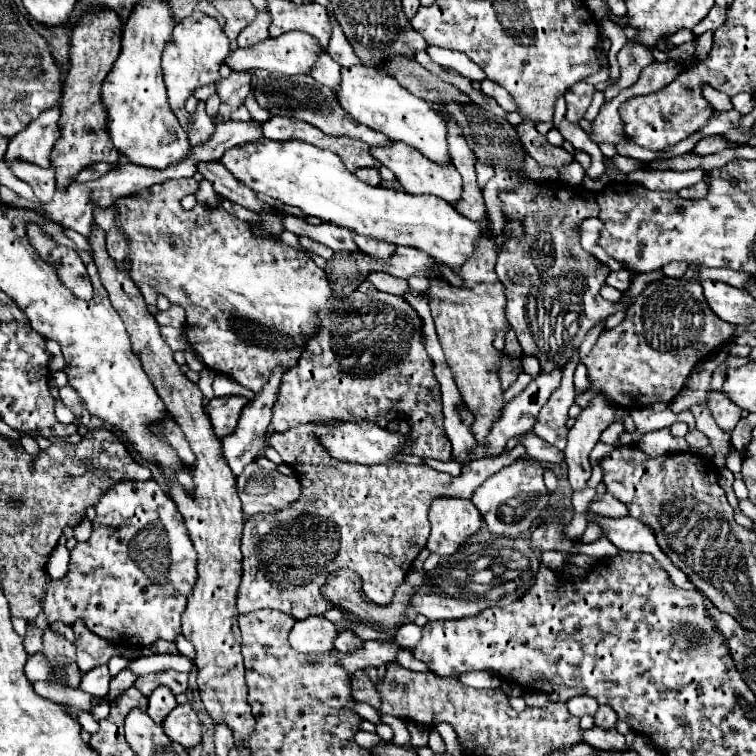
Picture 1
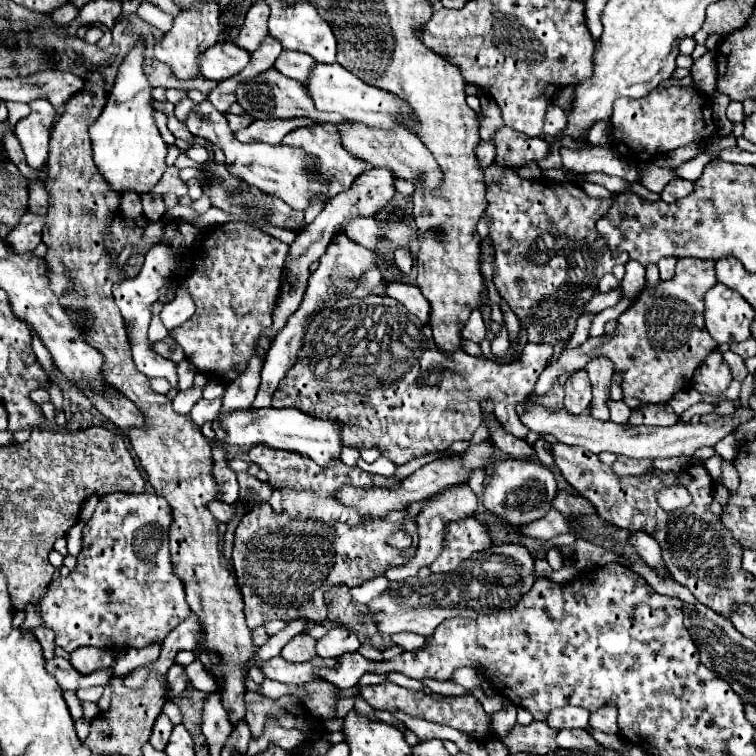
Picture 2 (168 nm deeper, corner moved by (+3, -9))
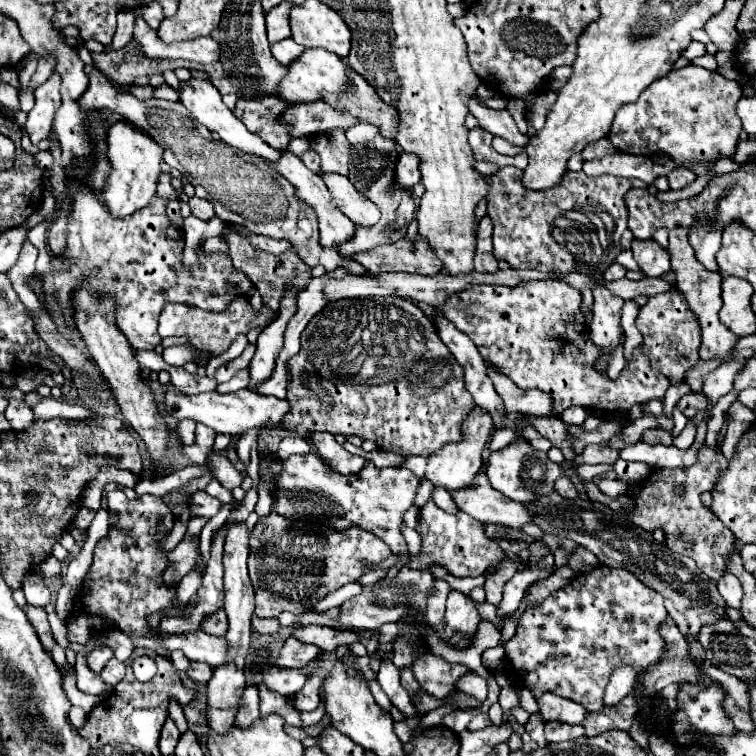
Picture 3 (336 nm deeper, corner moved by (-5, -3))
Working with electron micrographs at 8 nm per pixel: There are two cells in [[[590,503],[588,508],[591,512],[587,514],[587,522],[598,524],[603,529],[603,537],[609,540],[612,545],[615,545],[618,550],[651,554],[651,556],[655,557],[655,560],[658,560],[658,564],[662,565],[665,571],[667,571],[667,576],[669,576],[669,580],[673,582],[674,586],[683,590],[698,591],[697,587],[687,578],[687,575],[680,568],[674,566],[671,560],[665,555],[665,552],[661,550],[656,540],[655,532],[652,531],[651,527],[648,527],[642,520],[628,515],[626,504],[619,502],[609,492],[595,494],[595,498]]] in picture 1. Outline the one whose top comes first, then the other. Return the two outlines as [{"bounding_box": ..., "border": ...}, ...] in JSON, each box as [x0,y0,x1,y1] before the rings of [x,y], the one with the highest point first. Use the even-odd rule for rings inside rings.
[{"bounding_box":[589,492,628,518],"border":[[[609,492],[595,494],[595,498],[590,503],[589,511],[598,516],[624,518],[624,516],[628,515],[627,505],[619,502]]]},{"bounding_box":[587,512,698,591],"border":[[[589,512],[587,522],[598,524],[603,529],[603,537],[615,545],[618,550],[648,553],[654,556],[655,560],[658,560],[658,564],[667,571],[669,580],[677,588],[698,591],[697,587],[687,578],[687,575],[668,559],[665,552],[659,547],[655,532],[642,520],[629,515],[624,516],[624,518],[608,518]]]}]

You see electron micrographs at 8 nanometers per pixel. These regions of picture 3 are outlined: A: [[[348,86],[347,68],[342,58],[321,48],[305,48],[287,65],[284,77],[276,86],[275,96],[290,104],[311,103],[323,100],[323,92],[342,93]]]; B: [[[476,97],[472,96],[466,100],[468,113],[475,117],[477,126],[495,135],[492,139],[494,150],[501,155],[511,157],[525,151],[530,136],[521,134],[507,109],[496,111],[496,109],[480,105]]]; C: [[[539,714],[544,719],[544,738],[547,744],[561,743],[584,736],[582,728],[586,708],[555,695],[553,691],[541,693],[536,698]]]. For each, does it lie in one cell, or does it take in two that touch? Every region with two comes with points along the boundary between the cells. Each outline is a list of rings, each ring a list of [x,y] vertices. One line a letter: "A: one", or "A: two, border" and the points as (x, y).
A: one
B: two, border (495, 135), (502, 136), (513, 144), (524, 148)
C: two, border (545, 722), (547, 720), (560, 720), (580, 725)

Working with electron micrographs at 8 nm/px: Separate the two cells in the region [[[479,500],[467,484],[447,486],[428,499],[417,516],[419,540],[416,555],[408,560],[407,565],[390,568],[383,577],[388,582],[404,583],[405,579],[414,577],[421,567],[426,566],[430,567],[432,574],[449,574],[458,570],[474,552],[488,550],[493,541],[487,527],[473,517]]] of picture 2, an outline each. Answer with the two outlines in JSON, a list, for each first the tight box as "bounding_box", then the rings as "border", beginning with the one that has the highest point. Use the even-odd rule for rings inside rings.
[{"bounding_box":[383,484,479,583],"border":[[[467,484],[447,486],[439,494],[428,499],[417,516],[419,540],[416,555],[408,560],[407,565],[390,568],[383,577],[386,577],[388,582],[404,583],[405,579],[417,575],[421,567],[429,566],[433,561],[436,561],[444,549],[448,526],[455,521],[463,521],[467,517],[473,517],[479,500],[479,497],[472,492]]]},{"bounding_box":[429,517,492,574],"border":[[[467,517],[448,526],[446,543],[436,561],[429,565],[432,574],[449,574],[469,560],[474,552],[488,550],[492,545],[487,527],[475,519]]]}]

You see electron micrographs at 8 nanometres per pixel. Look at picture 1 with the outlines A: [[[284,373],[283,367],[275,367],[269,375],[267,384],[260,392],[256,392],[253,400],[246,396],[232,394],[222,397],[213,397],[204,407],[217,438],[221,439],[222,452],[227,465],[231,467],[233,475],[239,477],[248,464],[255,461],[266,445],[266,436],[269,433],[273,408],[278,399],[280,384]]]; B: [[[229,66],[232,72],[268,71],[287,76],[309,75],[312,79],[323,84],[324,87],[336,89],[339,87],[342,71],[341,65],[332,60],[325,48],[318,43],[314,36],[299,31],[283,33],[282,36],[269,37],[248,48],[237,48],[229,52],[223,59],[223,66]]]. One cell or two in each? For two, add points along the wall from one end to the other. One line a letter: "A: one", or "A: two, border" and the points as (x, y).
A: two, border (250, 401), (242, 408), (234, 429), (221, 439)
B: two, border (324, 49), (317, 56), (317, 60), (309, 74)

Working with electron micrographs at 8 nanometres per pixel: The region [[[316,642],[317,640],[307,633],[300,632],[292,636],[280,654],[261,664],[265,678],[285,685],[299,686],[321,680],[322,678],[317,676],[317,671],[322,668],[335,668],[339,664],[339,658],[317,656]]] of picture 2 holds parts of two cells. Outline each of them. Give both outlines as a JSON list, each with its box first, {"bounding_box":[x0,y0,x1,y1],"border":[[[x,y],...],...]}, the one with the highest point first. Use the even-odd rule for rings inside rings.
[{"bounding_box":[280,632,317,663],"border":[[[300,632],[285,643],[280,656],[291,663],[308,662],[317,656],[316,642],[314,637]]]},{"bounding_box":[261,654,338,686],"border":[[[278,654],[270,661],[261,664],[261,669],[265,678],[285,683],[285,685],[303,686],[322,679],[317,676],[317,671],[322,670],[322,668],[333,669],[338,664],[338,657],[323,658],[316,656],[308,662],[291,663]]]}]

